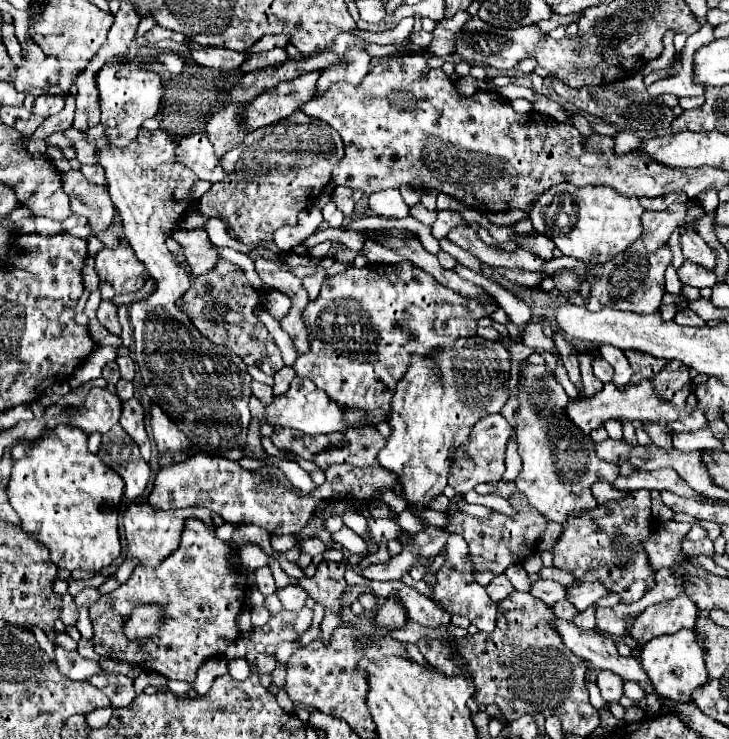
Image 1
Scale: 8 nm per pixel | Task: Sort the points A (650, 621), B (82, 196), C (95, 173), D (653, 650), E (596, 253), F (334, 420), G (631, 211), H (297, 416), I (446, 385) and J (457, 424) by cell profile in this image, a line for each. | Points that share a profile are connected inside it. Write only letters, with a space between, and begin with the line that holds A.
A
B
C
D
E G
F H
I J

